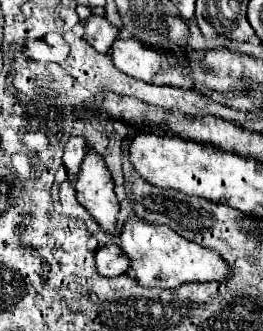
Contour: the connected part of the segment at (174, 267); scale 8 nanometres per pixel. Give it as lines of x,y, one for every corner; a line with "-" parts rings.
130,216
124,222
120,234
120,246
130,258
134,278
138,280
140,286
176,288
186,282
208,282
208,280
222,280
228,276
228,266
216,252
202,248
200,244
188,242
168,226
142,220
138,216

